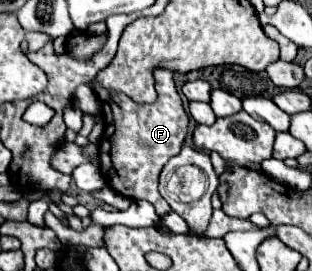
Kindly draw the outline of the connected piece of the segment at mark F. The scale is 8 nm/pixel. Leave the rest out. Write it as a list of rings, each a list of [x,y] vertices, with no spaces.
[[[157,67],[155,79],[161,79],[161,93],[157,101],[149,105],[135,103],[131,101],[129,95],[119,93],[119,91],[113,93],[113,89],[99,91],[99,101],[103,107],[105,121],[107,121],[105,135],[109,137],[107,141],[103,141],[105,145],[99,145],[99,153],[101,153],[99,167],[101,167],[101,173],[105,175],[107,185],[113,191],[135,201],[139,199],[149,201],[155,207],[157,215],[163,217],[171,211],[171,207],[159,195],[157,179],[165,161],[169,161],[169,157],[179,153],[187,135],[189,117],[183,109],[183,101],[175,87],[173,73],[169,69]]]

